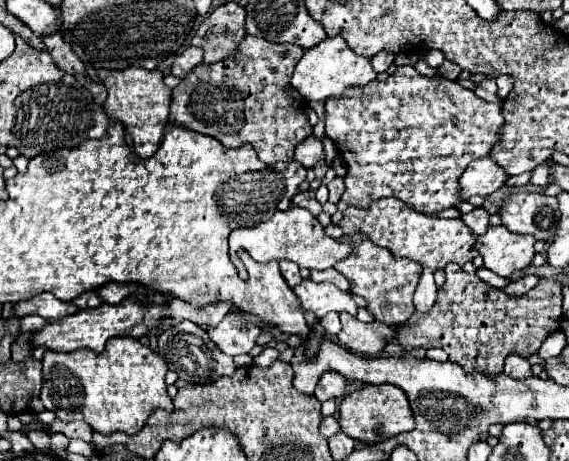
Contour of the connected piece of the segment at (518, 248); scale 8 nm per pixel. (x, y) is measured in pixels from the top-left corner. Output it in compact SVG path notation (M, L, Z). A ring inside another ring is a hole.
M503 225L489 227L485 235L477 237L477 249L485 261L485 267L501 277L509 277L513 271L531 265L535 255L533 245L535 237L509 233Z

